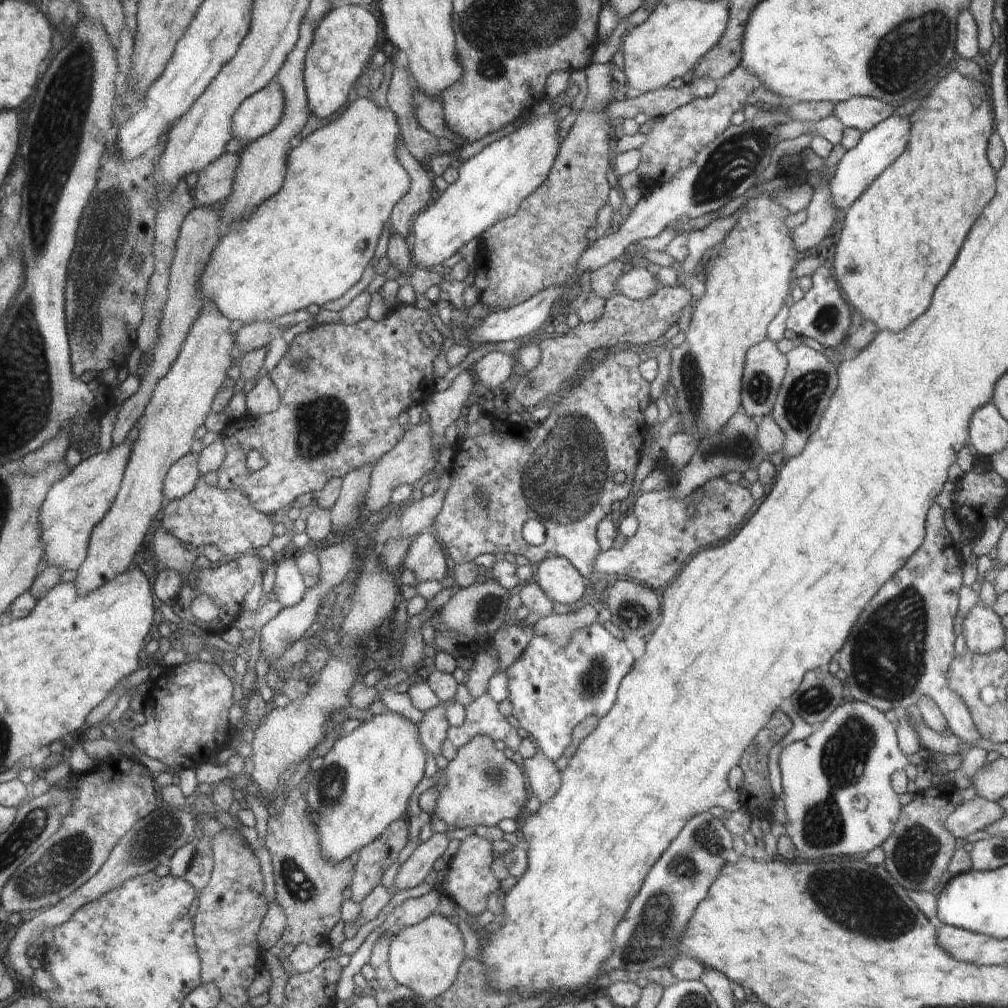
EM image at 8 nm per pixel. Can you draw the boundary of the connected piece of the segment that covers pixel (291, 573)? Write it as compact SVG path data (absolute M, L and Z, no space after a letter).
M292 552L280 557L276 567L274 588L278 593L277 600L286 607L300 602L308 589L295 561Z

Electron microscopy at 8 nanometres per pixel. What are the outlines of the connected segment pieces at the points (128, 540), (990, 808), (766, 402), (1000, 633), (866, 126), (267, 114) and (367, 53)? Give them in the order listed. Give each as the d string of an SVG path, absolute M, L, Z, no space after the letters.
M205 300L199 318L192 326L192 332L190 332L188 340L184 342L182 350L178 353L174 366L160 380L150 404L143 412L142 418L135 424L138 427L138 439L131 448L131 456L127 462L119 494L111 504L110 510L104 515L102 522L91 532L86 562L79 568L74 580L80 596L86 596L95 591L104 582L115 579L118 574L122 575L124 570L130 566L134 554L138 552L138 548L140 548L140 544L142 544L142 540L144 540L144 536L146 536L146 532L152 524L152 518L162 508L162 498L164 498L165 493L164 482L170 468L179 459L182 459L184 454L189 453L188 450L194 442L196 430L204 424L204 420L210 412L210 406L213 406L212 402L215 402L216 392L221 390L227 380L227 378L224 378L226 376L224 372L230 366L233 366L233 364L230 364L230 362L233 362L233 358L230 358L230 352L234 348L235 334L236 330L233 330L233 334L230 334L230 320L228 320L228 317L225 317L214 303Z
M980 797L964 801L948 815L945 822L946 830L960 843L969 834L985 830L985 828L1000 820L1004 809L995 802Z
M770 339L755 344L746 353L741 384L741 407L756 419L770 415L774 410L776 394L786 378L786 355L776 348L776 342Z
M979 603L964 616L962 635L966 648L973 653L989 653L1005 647L1004 627L1000 617L985 605Z
M850 97L848 100L835 103L833 115L845 127L866 132L879 122L891 117L895 107L872 97Z
M276 80L255 92L237 109L233 117L235 138L255 141L278 126L285 111L285 96Z
M358 5L332 9L323 16L320 24L313 32L311 48L307 51L306 70L303 72L306 81L308 104L312 114L320 120L336 114L344 104L346 96L352 88L352 84L358 80L358 76L364 72L364 66L368 64L372 56L372 48L378 40L376 36L376 18Z

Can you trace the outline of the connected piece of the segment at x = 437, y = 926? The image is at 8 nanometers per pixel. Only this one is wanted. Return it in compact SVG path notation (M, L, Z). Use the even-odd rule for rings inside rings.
M444 915L429 916L422 922L407 926L391 936L389 944L389 969L397 984L411 988L416 996L434 1000L455 983L460 964L464 960L462 932Z

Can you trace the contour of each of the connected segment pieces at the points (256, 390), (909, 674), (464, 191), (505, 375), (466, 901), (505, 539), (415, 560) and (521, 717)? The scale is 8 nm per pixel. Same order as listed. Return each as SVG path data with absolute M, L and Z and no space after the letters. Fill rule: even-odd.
M263 372L255 386L245 395L246 410L252 415L271 413L279 407L279 392L268 373Z
M934 502L920 548L868 602L868 608L860 614L858 624L854 624L836 657L850 699L885 713L892 709L911 710L919 698L929 696L940 707L953 734L975 744L982 736L963 700L947 685L957 637L954 618L958 612L958 592L963 586L961 545L950 537L944 526L944 512Z
M542 100L532 109L532 118L537 117L530 124L523 124L515 132L500 140L486 146L481 152L467 159L458 168L457 179L442 193L436 193L433 201L416 214L412 224L411 256L412 268L432 268L454 256L464 244L468 244L472 238L480 236L482 232L487 232L493 225L519 212L521 205L534 192L547 182L548 172L554 164L554 159L558 154L558 132L559 124L558 111L552 112L550 107L554 101Z
M494 351L471 367L472 375L476 375L482 386L503 393L508 389L507 381L514 374L512 369L516 361L516 355Z
M476 833L461 840L458 852L448 863L448 888L445 894L456 902L457 906L462 906L468 914L476 916L486 908L488 896L498 889L498 880L492 874L492 846L484 837L479 837Z
M625 350L623 352L612 352L604 358L602 362L591 361L589 367L583 372L583 380L579 382L579 385L574 389L570 389L564 393L562 400L560 398L555 400L552 404L552 412L546 420L538 423L538 428L534 431L524 434L520 438L522 446L504 446L504 430L502 430L502 422L500 418L496 418L484 409L484 398L478 399L477 403L472 404L469 407L468 414L466 415L466 424L464 428L459 432L459 436L455 445L455 458L452 461L452 466L449 468L449 476L451 477L451 483L447 488L446 494L443 498L443 503L438 513L438 516L433 522L432 529L438 533L440 540L444 543L446 549L449 550L449 555L455 564L463 562L473 562L474 558L480 556L480 554L522 554L526 556L528 560L533 564L536 562L541 563L543 560L553 556L561 556L567 558L584 576L590 576L595 570L595 564L599 558L602 550L597 538L598 526L602 522L602 518L612 510L612 504L622 501L624 498L630 498L630 490L632 490L632 480L634 480L634 472L636 472L636 466L638 466L638 460L640 460L640 452L642 452L642 446L644 446L644 440L648 436L648 426L646 426L646 420L644 420L644 410L648 408L650 404L650 383L644 380L643 376L640 376L641 372L638 372L638 364L642 364L636 351ZM614 472L624 473L624 480L620 484L614 482ZM480 491L480 494L486 498L486 504L479 503L476 498L476 492ZM532 518L539 520L546 530L546 539L543 544L531 545L524 540L522 536L522 526L526 524L526 521L532 520Z
M427 532L414 538L403 562L410 572L414 572L418 583L442 581L446 574L446 558L442 554L442 548L436 542L436 538Z
M598 622L576 629L567 638L565 645L547 636L534 635L520 657L507 668L507 698L512 704L511 714L526 732L530 732L530 736L538 740L540 751L555 762L571 743L571 734L576 726L591 716L606 716L606 712L616 702L620 680L630 672L632 664L634 658L626 642L622 638L616 640L616 636L610 634L606 626L602 628Z

